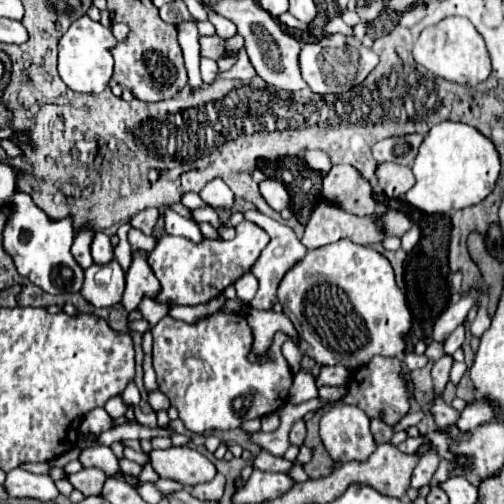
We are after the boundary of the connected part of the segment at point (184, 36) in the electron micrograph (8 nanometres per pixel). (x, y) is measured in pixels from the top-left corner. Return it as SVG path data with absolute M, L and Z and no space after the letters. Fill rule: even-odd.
M185 21L181 25L177 25L179 31L179 45L183 49L183 57L185 57L185 67L189 73L189 83L191 87L199 87L201 85L201 75L199 75L199 31L195 21Z

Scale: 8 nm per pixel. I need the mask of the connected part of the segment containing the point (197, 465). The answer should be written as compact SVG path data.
M171 447L165 451L153 449L149 457L159 477L179 481L185 487L207 483L217 473L215 465L207 457L203 457L199 451L189 447Z

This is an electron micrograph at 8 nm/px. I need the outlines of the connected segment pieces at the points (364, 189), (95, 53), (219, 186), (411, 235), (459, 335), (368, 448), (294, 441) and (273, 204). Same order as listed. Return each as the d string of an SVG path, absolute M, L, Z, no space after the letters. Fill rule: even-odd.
M333 165L329 169L329 173L323 177L323 197L343 211L359 217L375 211L369 181L363 181L363 177L359 177L351 165Z
M83 15L59 41L59 75L65 85L81 93L101 93L113 75L113 57L109 47L115 45L115 37L109 27Z
M219 179L209 181L199 195L201 195L201 199L203 199L207 205L219 207L219 209L225 209L225 211L231 211L231 209L233 209L233 203L235 203L233 191L231 191L223 181L219 181Z
M413 225L413 227L401 237L401 249L409 253L409 251L419 243L419 239L421 239L421 229L419 229L417 225Z
M459 325L459 327L447 337L447 341L443 343L445 353L447 353L447 355L453 355L453 353L463 345L463 341L465 341L465 325Z
M333 403L323 411L319 427L333 461L365 461L377 449L369 431L369 417L357 405Z
M297 421L293 427L291 427L291 433L289 433L289 443L291 445L297 445L301 447L305 441L305 421Z
M265 179L265 181L259 183L259 187L261 187L263 199L267 201L267 205L269 205L271 209L281 211L281 209L285 209L285 207L289 205L289 193L287 193L287 189L283 187L283 183L279 183L279 181L275 181L275 179Z

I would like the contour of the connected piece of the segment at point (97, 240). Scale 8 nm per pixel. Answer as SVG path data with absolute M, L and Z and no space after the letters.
M95 233L93 243L91 243L91 255L97 265L105 265L107 261L111 261L111 257L113 257L111 241L101 241L101 233Z

